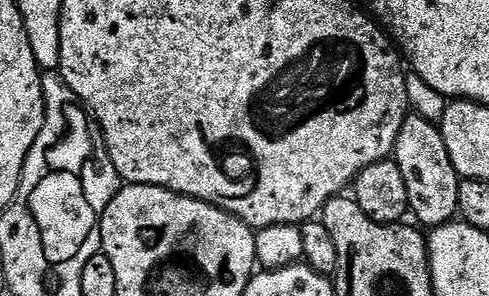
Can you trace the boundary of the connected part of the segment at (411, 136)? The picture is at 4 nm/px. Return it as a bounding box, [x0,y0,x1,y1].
[394,115,462,226]

